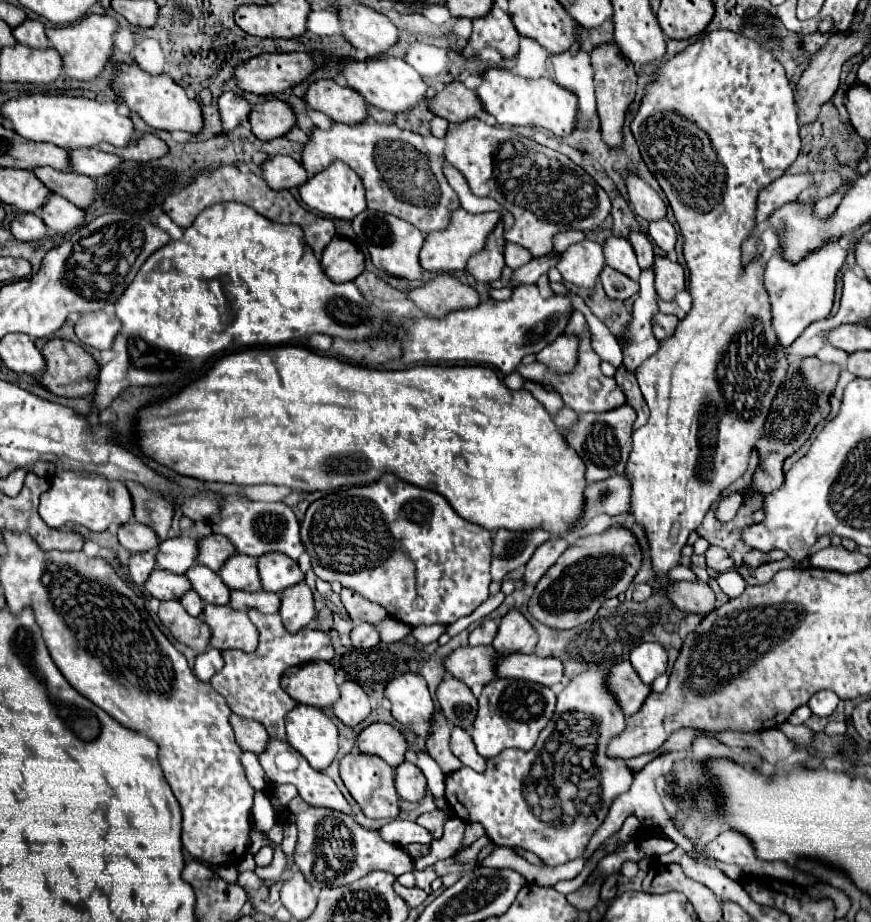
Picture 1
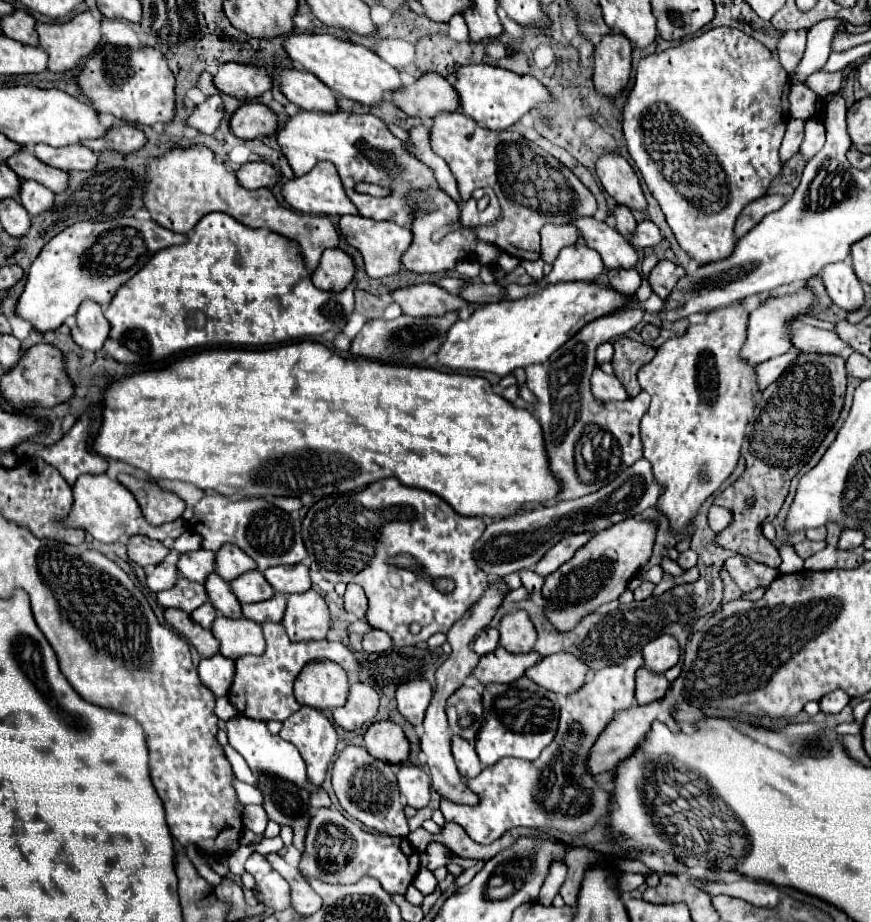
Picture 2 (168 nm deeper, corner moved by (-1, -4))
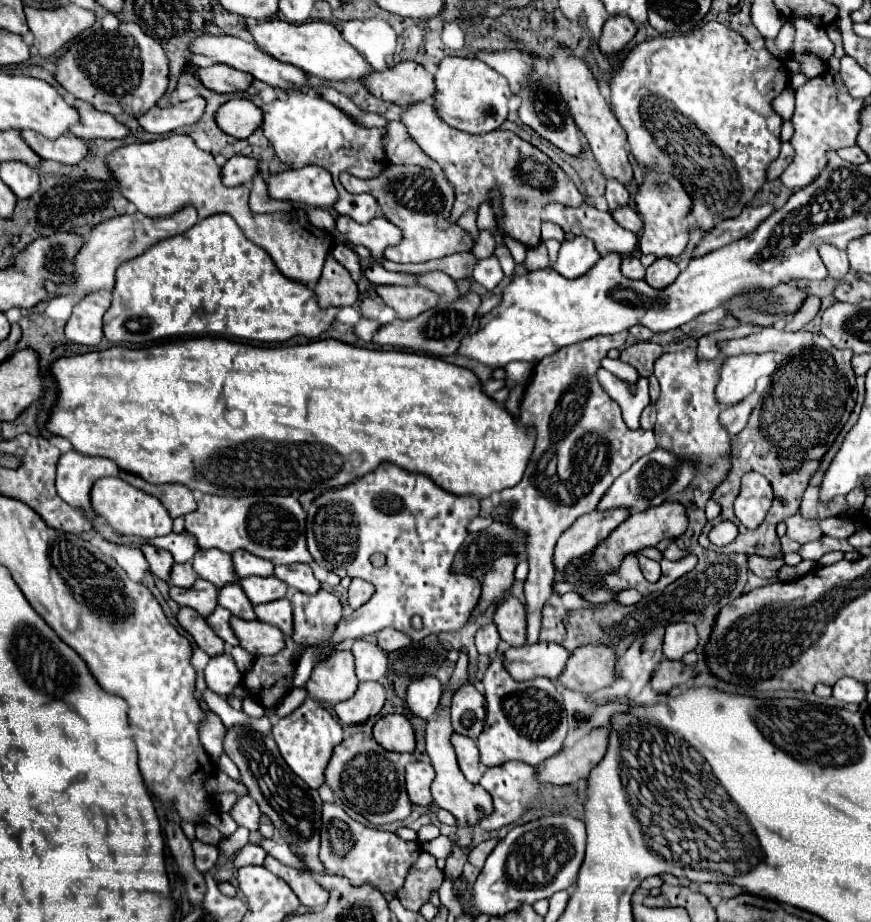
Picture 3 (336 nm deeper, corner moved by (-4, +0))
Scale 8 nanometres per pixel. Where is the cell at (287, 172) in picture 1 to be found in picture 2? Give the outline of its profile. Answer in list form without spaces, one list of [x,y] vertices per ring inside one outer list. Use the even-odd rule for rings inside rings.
[[[255,161],[245,163],[235,171],[239,183],[245,189],[261,189],[261,187],[273,187],[279,181],[279,173],[271,163]]]

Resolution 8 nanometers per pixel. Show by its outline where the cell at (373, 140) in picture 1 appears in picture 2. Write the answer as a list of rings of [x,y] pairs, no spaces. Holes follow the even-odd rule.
[[[299,111],[295,117],[289,117],[285,127],[277,133],[281,151],[285,153],[295,175],[301,177],[309,173],[319,161],[335,163],[349,199],[357,205],[359,215],[371,217],[375,221],[393,221],[397,225],[411,225],[415,211],[409,207],[407,195],[411,191],[429,191],[431,185],[437,185],[433,169],[421,165],[413,155],[407,153],[401,139],[397,139],[387,125],[375,115],[353,115],[345,111],[337,113],[311,113]],[[375,183],[389,189],[387,197],[371,197],[357,193],[355,185]]]

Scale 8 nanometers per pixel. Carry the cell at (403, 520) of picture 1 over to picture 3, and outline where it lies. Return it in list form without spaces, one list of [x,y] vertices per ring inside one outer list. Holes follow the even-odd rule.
[[[384,463],[376,471],[356,479],[352,485],[330,489],[318,499],[314,499],[314,503],[308,509],[306,523],[308,551],[314,557],[314,561],[340,577],[344,575],[362,577],[376,587],[376,593],[372,595],[370,603],[356,609],[348,619],[342,619],[336,627],[336,633],[332,633],[328,641],[322,641],[318,645],[322,651],[320,659],[330,657],[332,651],[336,651],[344,641],[362,639],[366,635],[378,633],[384,627],[398,629],[410,635],[414,641],[420,641],[432,633],[462,629],[476,601],[480,599],[480,581],[476,581],[474,577],[452,573],[452,559],[468,535],[466,525],[470,523],[472,517],[478,515],[478,511],[480,505],[476,497],[456,497],[454,493],[440,489],[428,475],[412,473],[392,463]],[[372,553],[384,553],[386,565],[372,567],[370,563]],[[414,615],[422,619],[420,631],[412,627]]]

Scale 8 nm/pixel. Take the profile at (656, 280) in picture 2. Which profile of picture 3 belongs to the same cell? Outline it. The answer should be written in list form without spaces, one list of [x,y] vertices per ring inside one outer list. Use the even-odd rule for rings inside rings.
[[[656,259],[648,269],[646,269],[646,277],[644,281],[648,285],[652,285],[654,289],[664,289],[668,287],[676,277],[680,275],[680,269],[678,265],[672,261],[672,259]]]

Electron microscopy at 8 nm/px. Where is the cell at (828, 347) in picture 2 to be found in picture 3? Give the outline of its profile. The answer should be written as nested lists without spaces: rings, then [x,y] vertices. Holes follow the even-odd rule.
[[[760,329],[748,337],[742,339],[728,339],[728,341],[720,341],[720,353],[726,357],[734,357],[734,355],[748,355],[748,353],[766,353],[766,351],[794,351],[794,349],[802,349],[808,347],[812,341],[812,333],[808,331],[796,331],[796,333],[788,333],[788,331],[778,331],[778,329]]]

